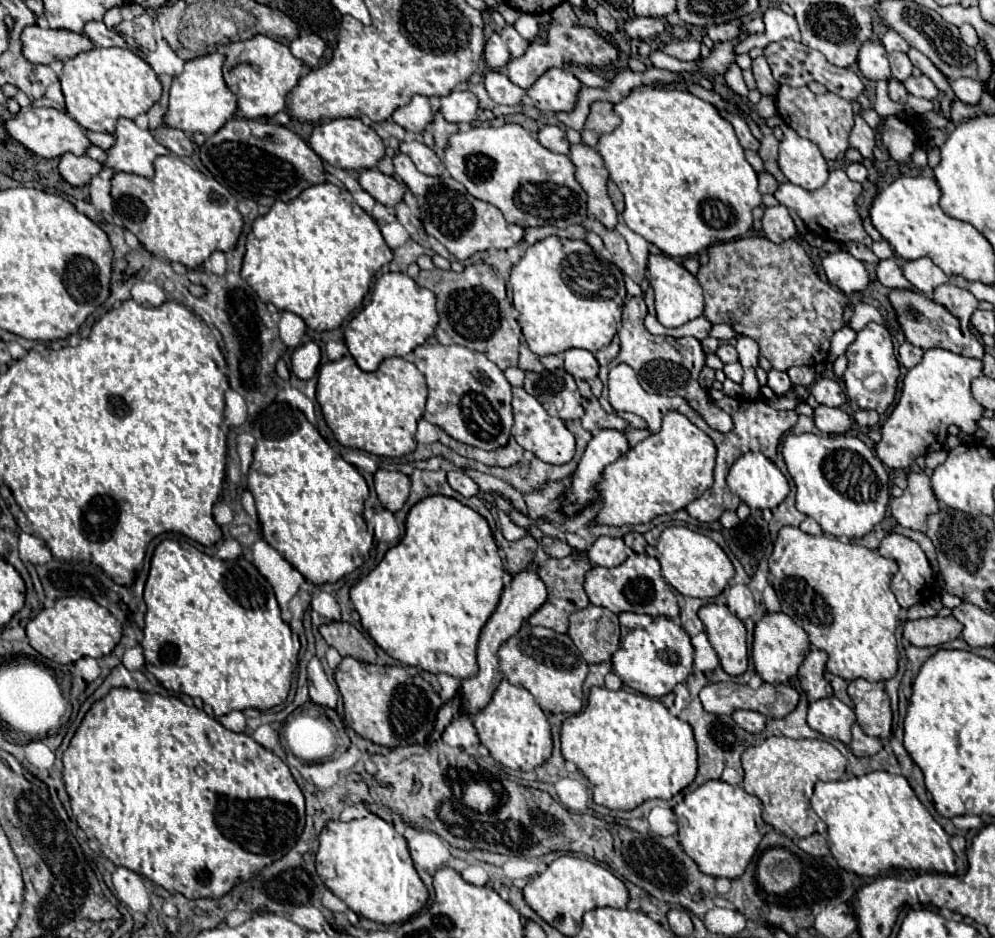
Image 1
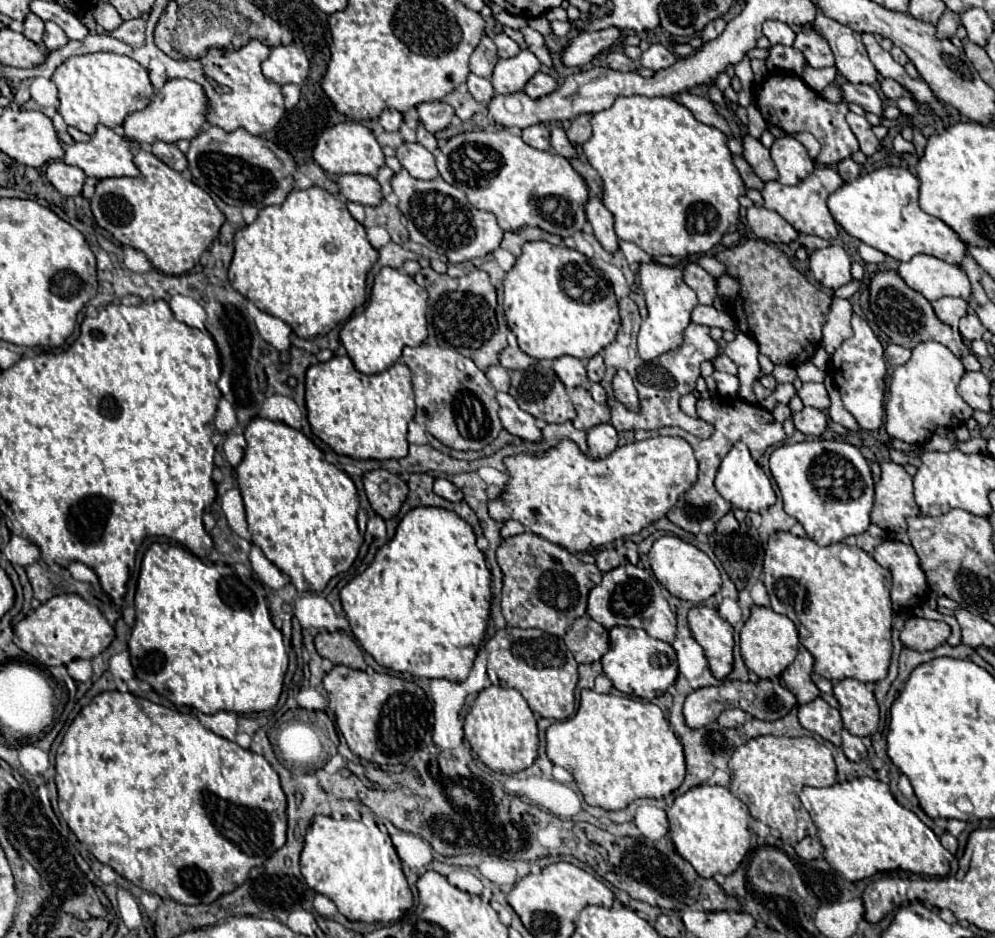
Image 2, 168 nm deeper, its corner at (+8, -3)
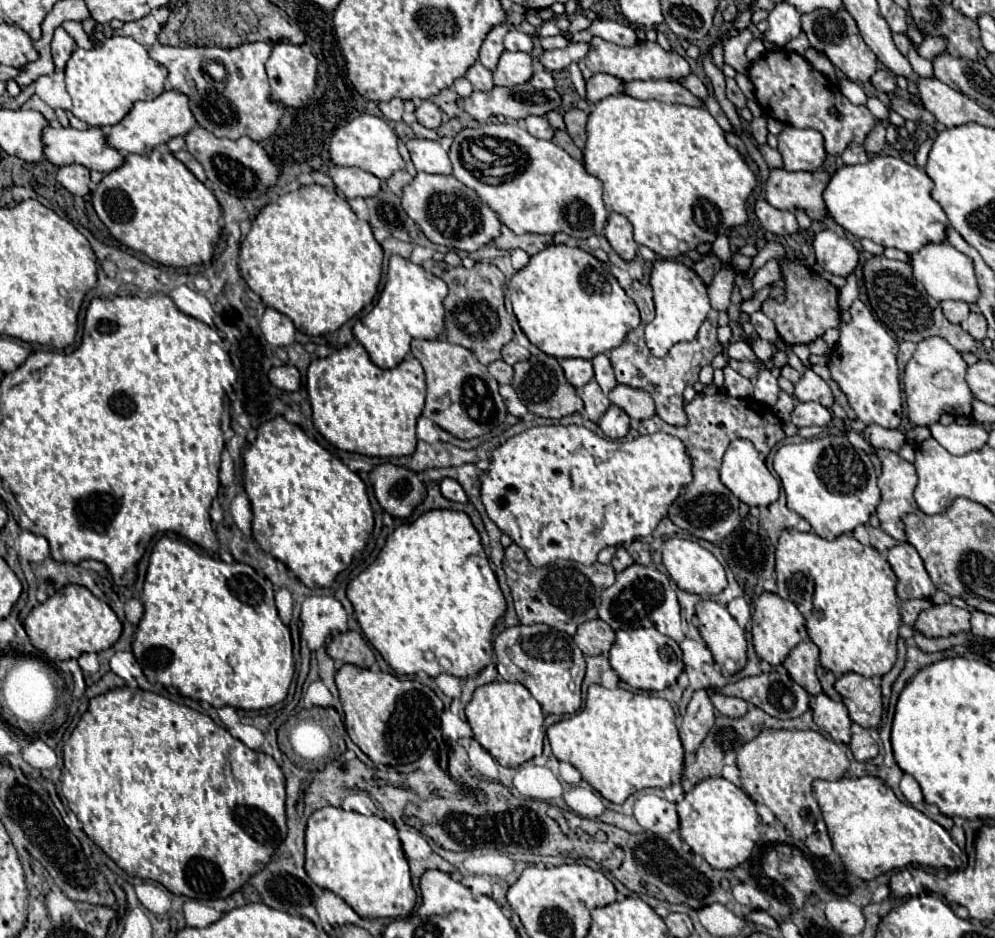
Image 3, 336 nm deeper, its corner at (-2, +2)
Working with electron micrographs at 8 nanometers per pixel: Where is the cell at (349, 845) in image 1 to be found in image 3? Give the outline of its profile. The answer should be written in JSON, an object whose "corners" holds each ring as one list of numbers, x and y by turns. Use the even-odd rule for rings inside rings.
{"corners":[[324,806,308,818,306,826,306,872,324,890,332,890,362,918,406,918,414,904,416,892,410,880,408,860,402,850,396,826,380,816,364,816,358,812,346,812,342,808]]}

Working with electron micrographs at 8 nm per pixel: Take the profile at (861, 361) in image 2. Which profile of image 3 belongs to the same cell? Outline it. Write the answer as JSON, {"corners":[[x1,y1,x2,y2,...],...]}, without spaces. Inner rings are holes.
{"corners":[[854,300,850,306,852,320,840,326,840,342,830,354,830,372,840,390,848,396,850,408,864,424,880,424,882,428,896,428,902,420,902,394,898,384,896,352,898,342,886,326,864,306]]}

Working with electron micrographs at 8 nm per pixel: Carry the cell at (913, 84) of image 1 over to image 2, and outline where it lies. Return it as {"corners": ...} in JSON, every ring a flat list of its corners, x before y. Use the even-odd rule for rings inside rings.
{"corners":[[882,79,882,83,880,83,880,87,882,87,882,93,888,97,888,99,898,99,898,97,902,97,902,95,910,95,910,93,906,93,906,89,902,89,902,85,898,85,896,81,892,81,892,79]]}

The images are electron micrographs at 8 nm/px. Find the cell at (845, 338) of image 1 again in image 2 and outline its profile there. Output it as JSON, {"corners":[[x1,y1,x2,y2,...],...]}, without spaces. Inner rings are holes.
{"corners":[[818,347,818,349,816,349,816,353,812,355,812,359,810,359,810,361,812,361,812,363,814,363,814,365,820,369,820,371,826,371,826,369,828,369,830,355,828,355,828,353,826,353,822,347]]}

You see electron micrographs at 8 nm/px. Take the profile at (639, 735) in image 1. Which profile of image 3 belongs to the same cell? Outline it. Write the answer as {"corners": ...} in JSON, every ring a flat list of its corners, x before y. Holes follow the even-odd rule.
{"corners":[[592,684,588,688,586,706,570,718,552,724,548,728,548,740,554,756,578,768,582,778,612,804,624,804,628,796,642,788,668,788,684,774,684,746,674,724,674,710,668,700,658,696,634,694,624,688,608,690]]}

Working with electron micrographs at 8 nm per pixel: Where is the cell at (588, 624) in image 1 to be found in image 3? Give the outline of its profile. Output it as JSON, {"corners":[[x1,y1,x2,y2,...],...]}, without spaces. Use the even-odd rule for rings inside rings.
{"corners":[[600,618,588,620,578,626,578,632,574,634,574,642,584,652,584,656,598,656,608,654,614,644,614,630]]}

